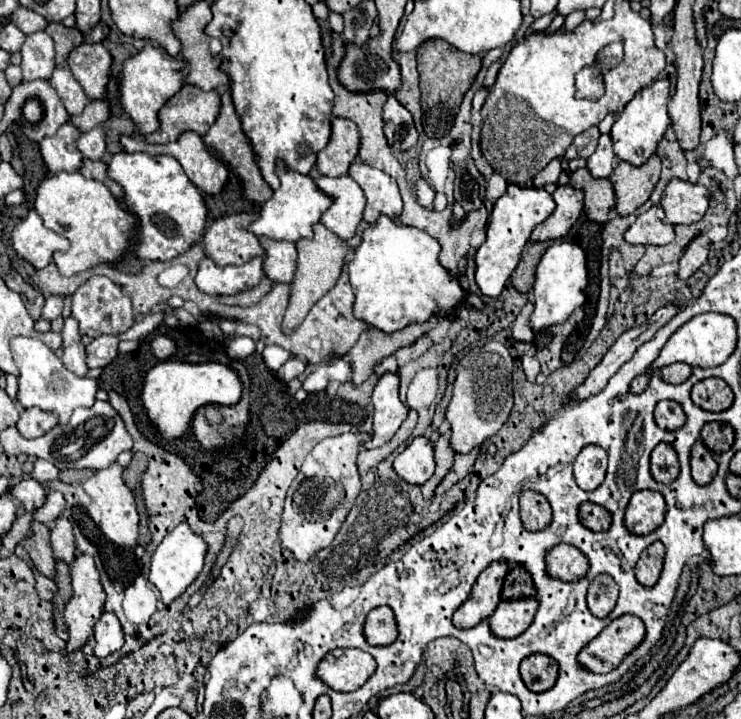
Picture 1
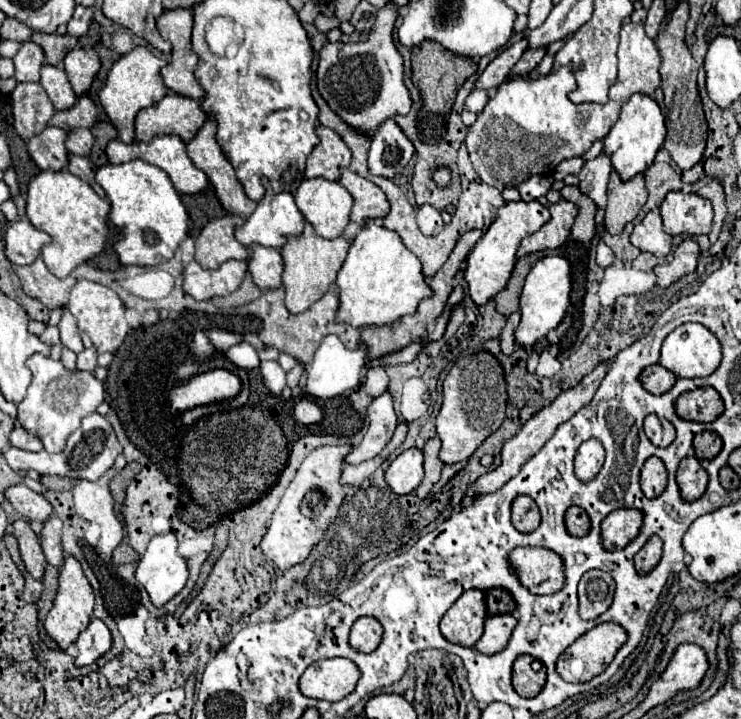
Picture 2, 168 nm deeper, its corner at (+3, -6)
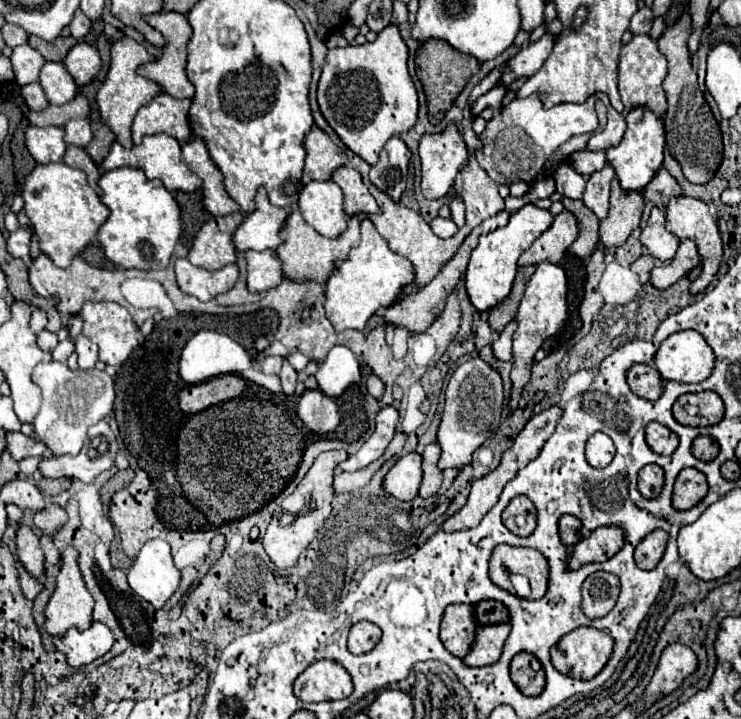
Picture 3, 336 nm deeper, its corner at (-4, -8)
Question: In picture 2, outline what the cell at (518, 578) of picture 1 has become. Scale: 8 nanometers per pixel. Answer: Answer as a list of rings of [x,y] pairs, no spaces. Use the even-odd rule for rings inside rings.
[[[491,588],[487,592],[487,610],[489,614],[507,614],[517,608],[513,596],[503,588]]]

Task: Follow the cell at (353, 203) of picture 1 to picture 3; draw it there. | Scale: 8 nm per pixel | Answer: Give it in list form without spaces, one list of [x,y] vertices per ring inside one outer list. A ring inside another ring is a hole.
[[[308,182],[302,192],[300,192],[300,198],[298,198],[298,208],[304,216],[304,220],[314,228],[318,230],[322,236],[326,238],[336,238],[340,236],[344,230],[346,230],[346,214],[344,214],[344,208],[342,208],[342,202],[344,202],[344,196],[342,196],[342,190],[340,186],[336,186],[334,182]]]

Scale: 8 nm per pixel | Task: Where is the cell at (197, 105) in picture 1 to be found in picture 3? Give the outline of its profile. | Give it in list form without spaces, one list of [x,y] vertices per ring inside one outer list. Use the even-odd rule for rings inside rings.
[[[160,92],[156,98],[152,98],[150,104],[138,110],[132,124],[134,144],[140,144],[146,134],[164,132],[168,136],[174,136],[180,142],[180,146],[184,146],[192,136],[188,124],[190,104],[190,100],[178,100],[166,92]]]

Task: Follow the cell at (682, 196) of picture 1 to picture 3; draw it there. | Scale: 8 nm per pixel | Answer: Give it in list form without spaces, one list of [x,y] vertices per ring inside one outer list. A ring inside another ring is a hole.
[[[686,196],[670,198],[670,204],[666,208],[666,228],[672,234],[676,234],[680,240],[690,238],[698,246],[700,258],[708,262],[708,264],[702,264],[700,276],[690,284],[690,294],[702,294],[708,288],[708,284],[716,278],[720,258],[722,258],[722,240],[720,240],[720,234],[718,234],[718,226],[714,222],[714,218],[710,216],[708,206],[702,200],[696,200],[696,198],[686,198]]]

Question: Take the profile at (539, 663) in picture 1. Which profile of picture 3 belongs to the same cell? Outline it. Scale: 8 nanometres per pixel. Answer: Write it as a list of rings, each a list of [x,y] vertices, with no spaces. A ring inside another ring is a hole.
[[[520,652],[510,662],[510,676],[518,690],[526,696],[538,696],[544,690],[546,676],[532,654]]]

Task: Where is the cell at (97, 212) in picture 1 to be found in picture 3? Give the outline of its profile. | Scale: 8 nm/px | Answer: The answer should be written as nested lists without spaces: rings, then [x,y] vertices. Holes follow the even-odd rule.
[[[64,162],[38,164],[22,186],[24,210],[30,218],[40,250],[52,258],[52,262],[60,268],[70,266],[72,258],[78,256],[94,238],[98,228],[106,222],[110,210],[100,202],[96,192],[88,186],[82,170],[72,170],[72,166]]]

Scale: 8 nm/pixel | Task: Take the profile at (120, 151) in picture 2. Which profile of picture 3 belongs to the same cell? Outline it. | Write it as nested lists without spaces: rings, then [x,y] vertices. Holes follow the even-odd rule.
[[[168,134],[146,136],[140,146],[132,146],[130,150],[122,148],[118,142],[114,142],[112,148],[110,148],[110,154],[104,158],[104,162],[100,164],[100,168],[104,172],[108,172],[108,170],[124,168],[124,166],[144,170],[144,174],[146,174],[148,180],[160,180],[164,184],[164,188],[170,190],[170,192],[176,192],[176,190],[194,192],[196,188],[200,188],[200,178],[196,174],[192,174],[188,170],[188,166],[180,160],[180,144],[176,142],[176,138],[172,138]]]

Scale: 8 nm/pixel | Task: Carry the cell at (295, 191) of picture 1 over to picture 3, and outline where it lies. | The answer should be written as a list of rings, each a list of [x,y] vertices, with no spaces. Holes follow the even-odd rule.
[[[264,188],[256,192],[256,210],[244,218],[244,222],[236,228],[232,236],[232,244],[236,250],[268,250],[280,246],[280,228],[284,226],[284,220],[288,218],[288,208],[272,206],[268,200],[268,194]]]

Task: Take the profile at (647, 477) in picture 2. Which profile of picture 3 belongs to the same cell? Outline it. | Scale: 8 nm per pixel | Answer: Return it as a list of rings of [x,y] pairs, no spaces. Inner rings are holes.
[[[648,464],[638,474],[638,490],[644,498],[656,498],[664,486],[664,470],[656,464]]]

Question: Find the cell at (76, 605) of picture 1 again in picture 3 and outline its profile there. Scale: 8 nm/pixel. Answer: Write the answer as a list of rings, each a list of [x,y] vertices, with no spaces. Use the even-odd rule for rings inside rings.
[[[66,546],[62,550],[62,568],[60,568],[60,574],[56,578],[56,590],[44,608],[46,632],[50,636],[64,636],[70,628],[88,630],[92,624],[92,608],[94,608],[94,600],[92,600],[92,596],[82,580],[82,574],[78,568],[78,552],[72,546]]]

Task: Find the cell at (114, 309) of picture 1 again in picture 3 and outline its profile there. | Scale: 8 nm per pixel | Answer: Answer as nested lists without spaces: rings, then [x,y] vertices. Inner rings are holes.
[[[86,302],[82,312],[84,336],[88,336],[100,348],[100,360],[110,366],[120,366],[126,362],[128,354],[138,346],[138,326],[132,322],[128,310],[116,302]]]

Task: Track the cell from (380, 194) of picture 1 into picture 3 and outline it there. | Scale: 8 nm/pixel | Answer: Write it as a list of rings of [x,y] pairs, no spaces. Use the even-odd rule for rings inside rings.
[[[340,166],[332,174],[332,182],[342,188],[344,194],[344,212],[348,216],[354,214],[378,214],[380,208],[376,200],[370,196],[368,188],[362,184],[362,178],[356,170]]]

